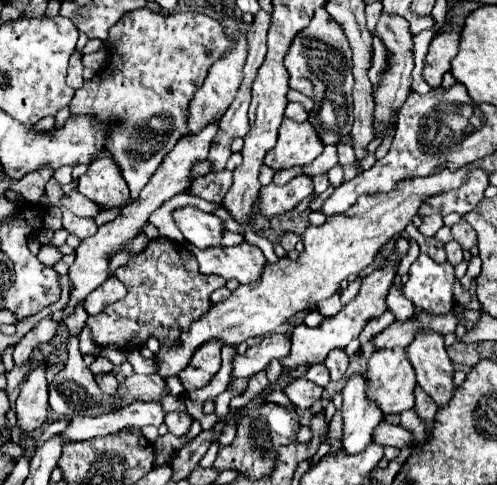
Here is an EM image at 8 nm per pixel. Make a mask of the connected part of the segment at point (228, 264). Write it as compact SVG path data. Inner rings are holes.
M192 244L186 248L196 256L202 274L218 274L226 280L238 280L240 284L250 284L260 278L266 258L258 246L252 244L236 244L230 248L206 248L198 250Z

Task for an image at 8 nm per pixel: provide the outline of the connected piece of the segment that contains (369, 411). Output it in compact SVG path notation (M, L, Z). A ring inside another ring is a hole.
M354 374L342 390L342 420L344 438L342 450L346 454L360 454L372 440L372 430L382 422L382 412L376 404L370 404L366 396L366 380L362 374Z

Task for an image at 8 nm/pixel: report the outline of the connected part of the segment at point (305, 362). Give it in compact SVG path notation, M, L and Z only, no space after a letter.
M390 264L386 268L380 268L376 272L372 272L370 276L366 276L362 280L362 288L360 292L356 294L356 298L346 304L336 316L330 316L326 318L324 322L320 322L320 326L316 328L308 328L306 324L298 324L292 332L292 348L290 348L290 354L280 360L280 364L284 366L284 370L296 370L298 366L316 366L316 364L324 364L326 356L330 350L336 350L336 348L346 348L350 344L350 340L354 340L362 328L366 326L368 320L380 316L382 312L386 312L386 302L384 302L384 296L390 288L390 284L394 282L394 276L396 276L396 268L392 268Z

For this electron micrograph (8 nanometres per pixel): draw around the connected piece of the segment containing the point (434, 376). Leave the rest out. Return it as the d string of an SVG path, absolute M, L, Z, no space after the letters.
M418 332L406 346L406 356L422 390L438 406L448 404L454 396L454 368L446 354L444 336L436 332Z

